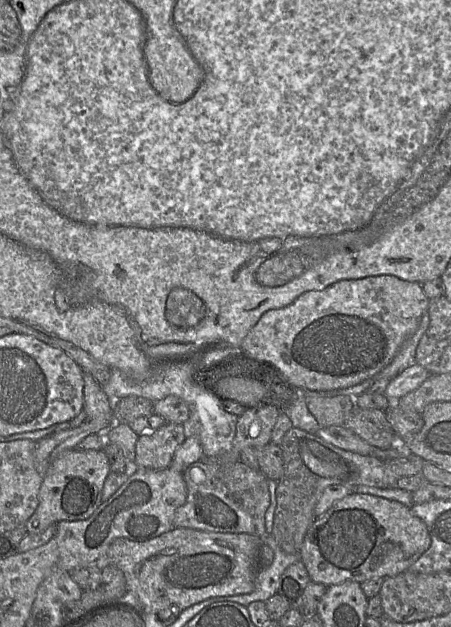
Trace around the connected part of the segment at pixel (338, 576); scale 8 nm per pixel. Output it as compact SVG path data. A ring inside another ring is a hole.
M353 492L341 500L335 502L332 507L330 507L325 513L318 516L310 528L308 529L304 542L302 544L301 550L299 552L299 559L303 562L306 570L315 583L321 583L327 587L344 583L346 581L354 581L358 583L363 583L365 581L374 578L387 578L390 576L395 576L407 571L411 565L413 565L421 555L428 550L431 545L431 536L426 524L416 515L414 515L410 507L397 502L394 500L389 500L379 496L373 496L365 493Z

